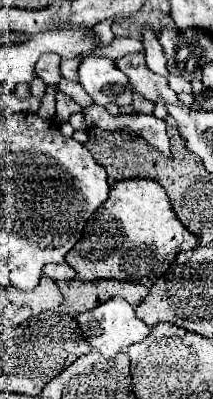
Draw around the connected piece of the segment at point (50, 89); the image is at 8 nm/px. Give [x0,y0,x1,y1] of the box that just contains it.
[36,53,62,103]

